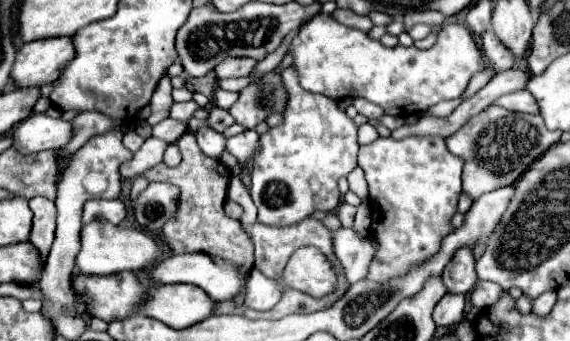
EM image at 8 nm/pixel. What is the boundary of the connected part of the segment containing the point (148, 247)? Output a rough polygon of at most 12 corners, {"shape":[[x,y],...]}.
{"shape":[[104,220],[82,228],[80,274],[156,266],[160,246]]}

